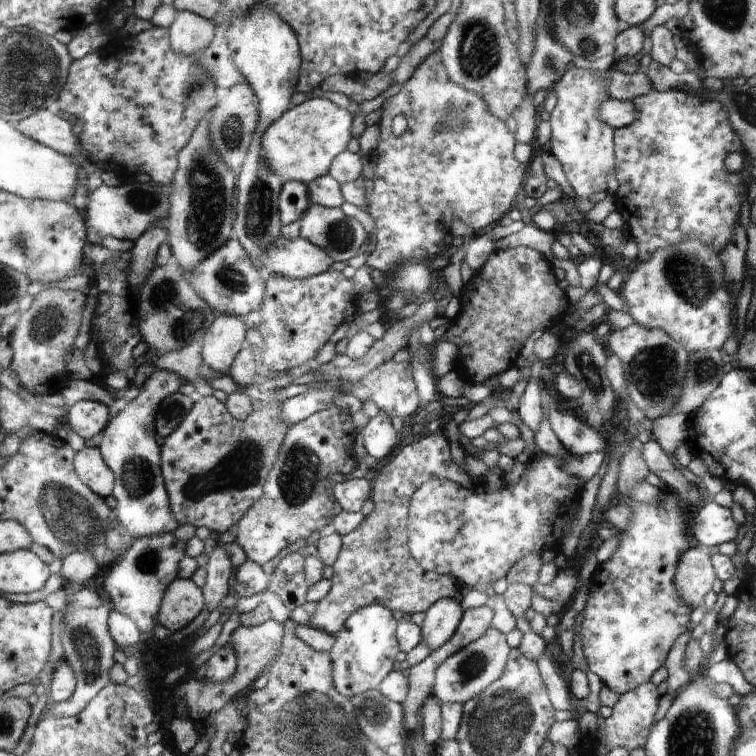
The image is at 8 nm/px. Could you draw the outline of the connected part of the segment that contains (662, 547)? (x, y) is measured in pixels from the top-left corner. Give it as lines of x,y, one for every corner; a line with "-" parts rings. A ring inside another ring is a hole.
672,496
658,506
633,504
632,528
626,528
618,534
618,547
605,562
592,564
586,580
590,583
588,599
583,609
584,621
580,625
582,650
589,666
601,682
618,694
630,692
648,682
650,676
664,664
666,656
676,642
676,638
688,630
692,608
680,598
674,578
677,576
678,562
692,546
690,538
682,540
686,534
686,524
680,514
680,506

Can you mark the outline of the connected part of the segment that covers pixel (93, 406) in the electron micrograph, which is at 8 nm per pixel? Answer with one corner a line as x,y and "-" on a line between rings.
78,401
68,414
65,424
74,429
84,440
94,440
108,424
108,408
96,401

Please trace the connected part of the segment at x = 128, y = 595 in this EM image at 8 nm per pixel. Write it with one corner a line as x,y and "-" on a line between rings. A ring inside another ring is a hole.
174,533
145,535
132,543
128,554
116,558
104,574
104,590
108,592
114,611
130,616
140,628
142,640
153,638
152,630
158,625
158,614
166,589
178,579
178,564
186,555
187,543

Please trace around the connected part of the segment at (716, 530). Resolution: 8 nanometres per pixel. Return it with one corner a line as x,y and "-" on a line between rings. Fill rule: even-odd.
707,500
694,518
694,536
700,546
712,547
734,541
738,536
738,524
730,509

